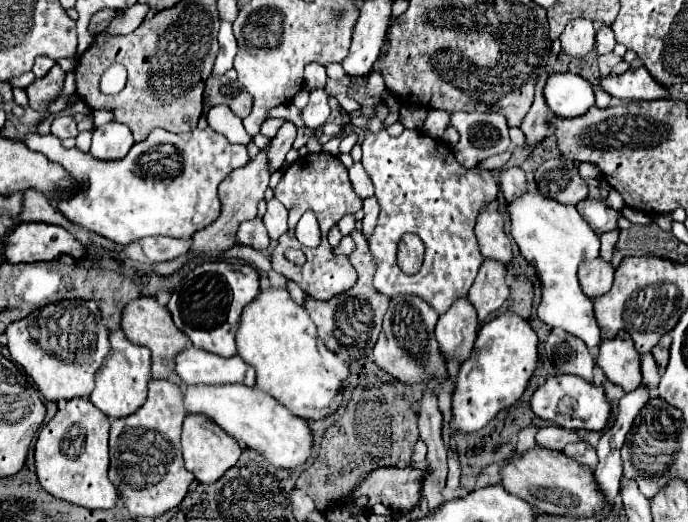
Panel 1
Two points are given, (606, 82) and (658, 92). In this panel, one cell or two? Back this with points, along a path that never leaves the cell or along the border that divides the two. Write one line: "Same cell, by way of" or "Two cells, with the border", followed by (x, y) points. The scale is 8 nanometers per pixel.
Same cell, by way of (610, 84)

